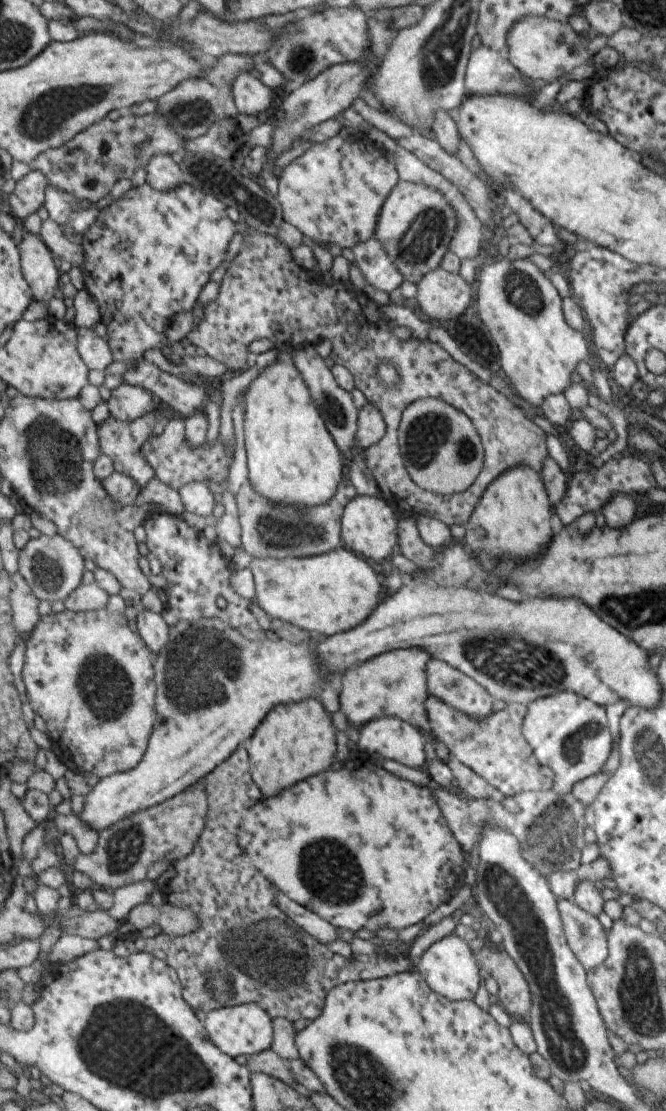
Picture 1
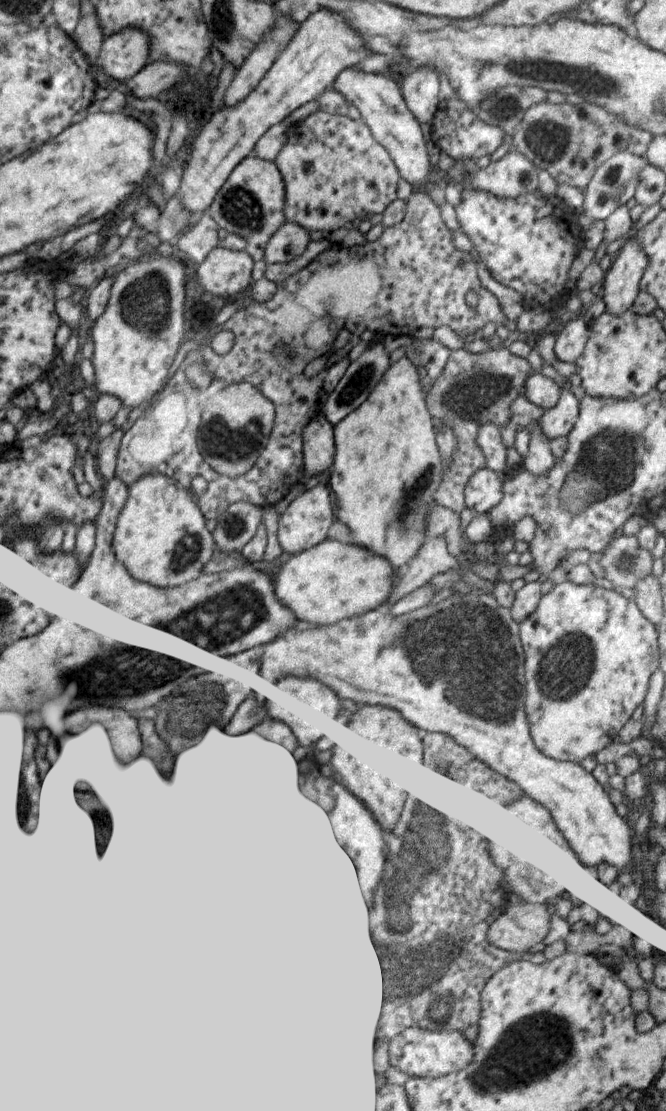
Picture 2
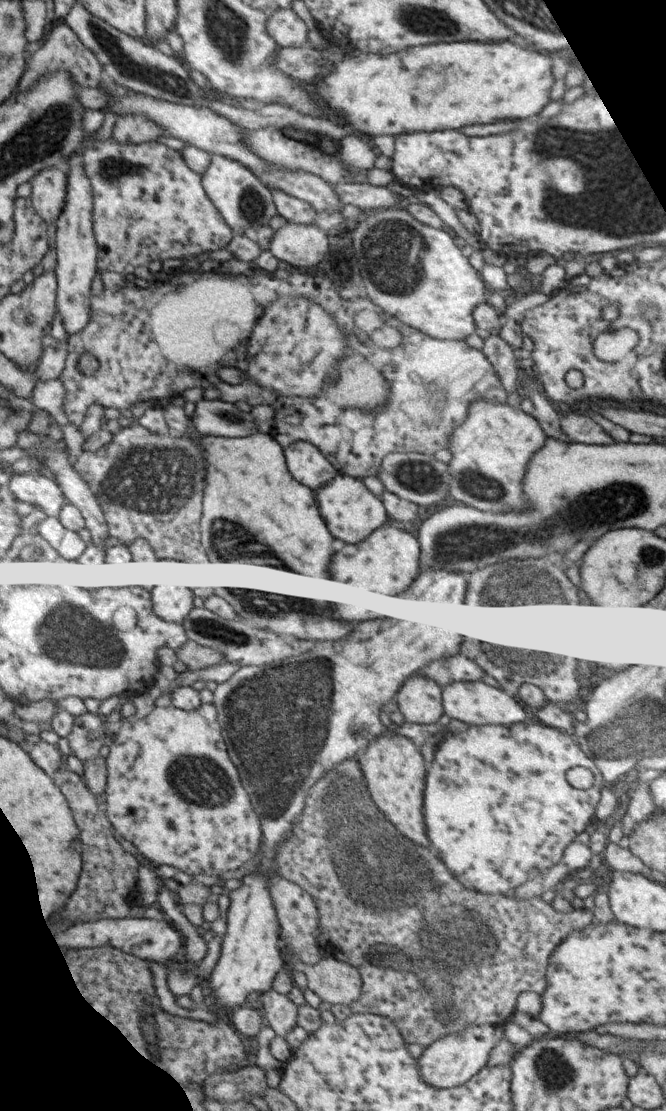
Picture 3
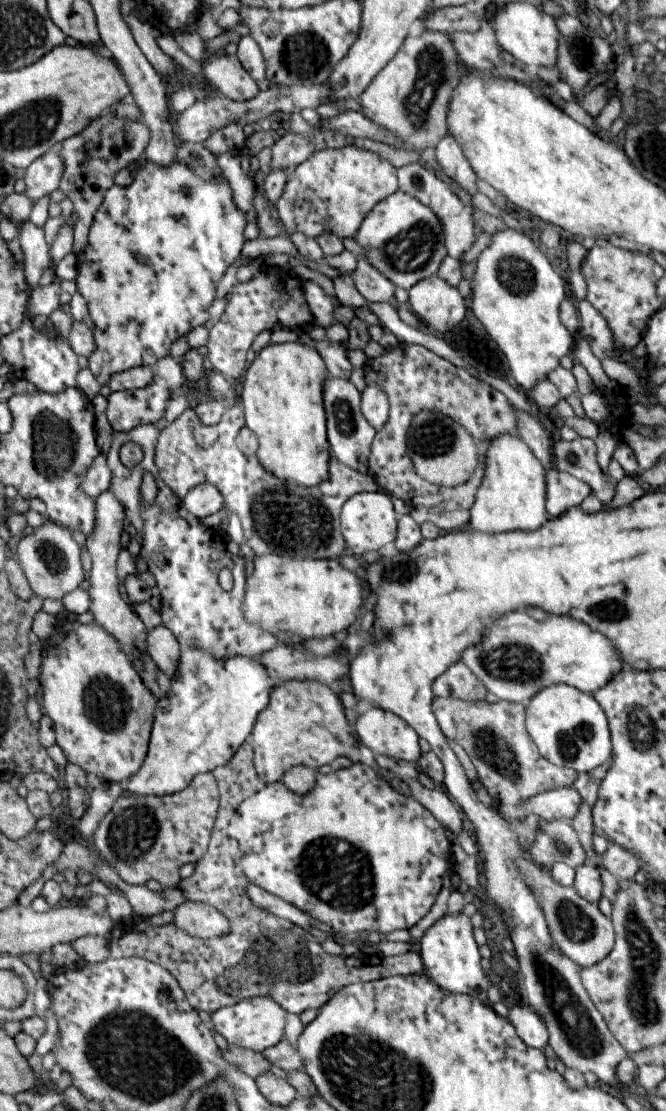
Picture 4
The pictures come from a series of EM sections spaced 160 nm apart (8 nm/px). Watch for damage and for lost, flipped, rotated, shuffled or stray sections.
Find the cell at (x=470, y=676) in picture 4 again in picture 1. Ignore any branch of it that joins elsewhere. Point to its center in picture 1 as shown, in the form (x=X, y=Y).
(x=444, y=683)

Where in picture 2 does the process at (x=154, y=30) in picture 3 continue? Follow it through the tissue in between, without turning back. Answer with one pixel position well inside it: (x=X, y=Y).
(x=235, y=24)

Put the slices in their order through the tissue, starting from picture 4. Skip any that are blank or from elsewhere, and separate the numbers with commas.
4, 1, 2, 3

